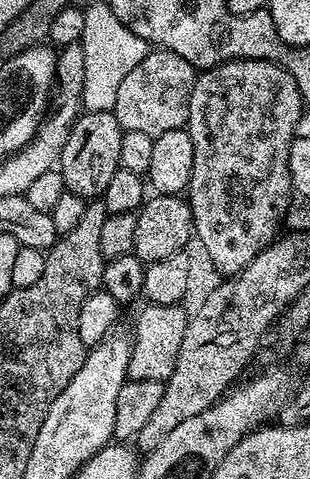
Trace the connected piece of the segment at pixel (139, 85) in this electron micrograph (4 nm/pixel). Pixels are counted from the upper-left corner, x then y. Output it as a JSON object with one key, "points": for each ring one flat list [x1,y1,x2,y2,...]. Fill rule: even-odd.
{"points":[[164,49,150,50,147,57,143,57,143,61,139,61,139,65,135,65,135,69,131,69,131,73,127,73,127,78,123,81,123,85,119,85,119,94,115,97,115,105,112,113,119,121,122,131,134,131,135,133,147,133,154,137,162,135,163,133,171,133,171,129,182,129,189,122,189,102,191,101,191,89,194,81,197,80,198,72,181,56,177,56,173,51]]}

